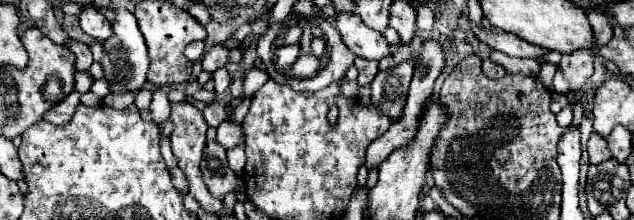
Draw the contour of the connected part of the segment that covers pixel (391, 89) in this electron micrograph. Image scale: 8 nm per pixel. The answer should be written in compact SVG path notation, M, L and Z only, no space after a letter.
M406 59L386 71L378 71L372 81L372 103L378 103L378 109L386 111L386 115L390 115L394 121L398 119L398 115L402 115L402 107L406 105L406 91L410 87L412 69L414 69L412 59Z

